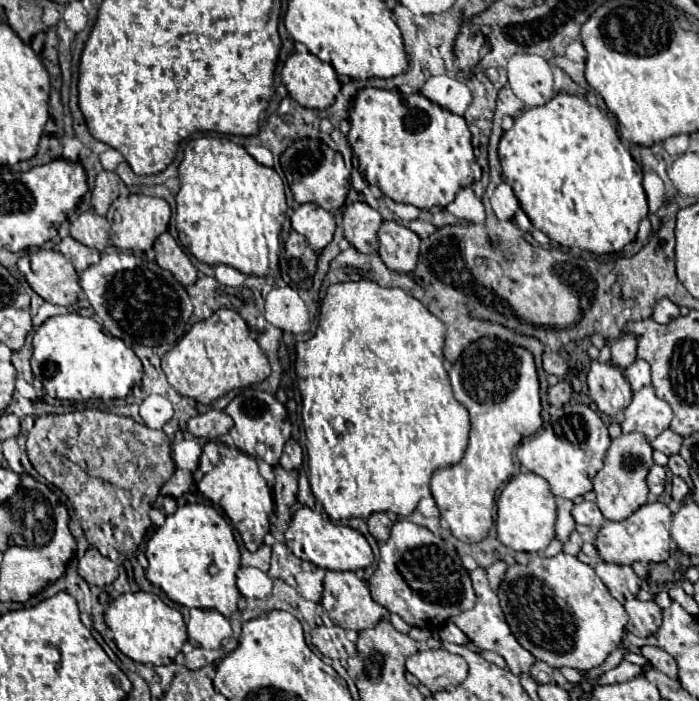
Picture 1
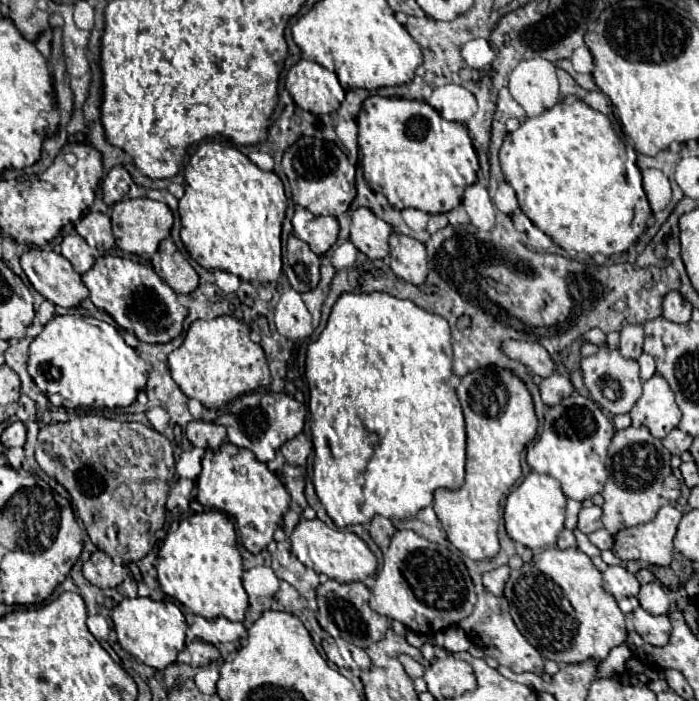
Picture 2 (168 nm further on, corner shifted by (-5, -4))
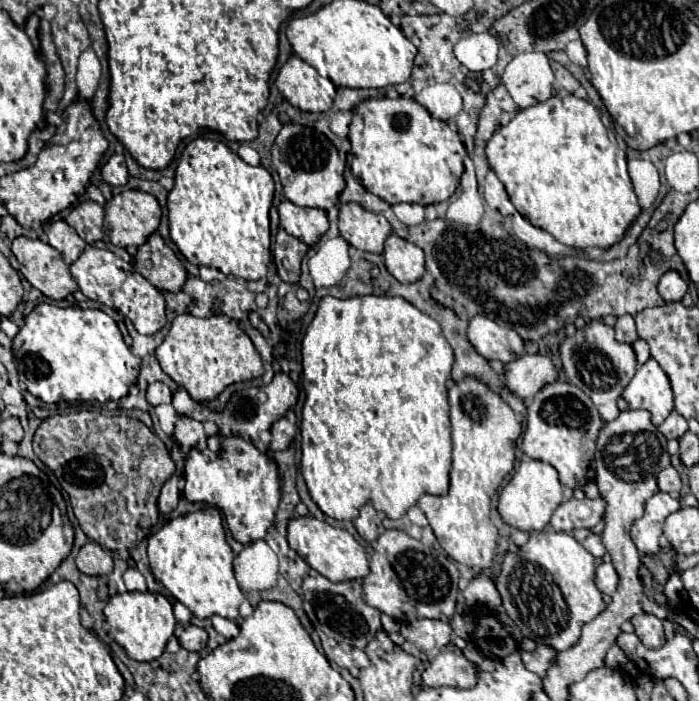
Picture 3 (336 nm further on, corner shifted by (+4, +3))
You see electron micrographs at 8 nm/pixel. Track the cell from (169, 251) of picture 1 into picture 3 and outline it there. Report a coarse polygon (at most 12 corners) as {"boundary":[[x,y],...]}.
{"boundary":[[157,232],[136,267],[160,291],[180,291],[184,265]]}

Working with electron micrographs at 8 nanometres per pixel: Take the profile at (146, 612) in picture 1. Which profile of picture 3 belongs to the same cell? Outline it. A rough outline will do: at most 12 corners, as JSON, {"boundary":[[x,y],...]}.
{"boundary":[[126,591],[104,607],[110,637],[136,661],[174,635],[172,603]]}

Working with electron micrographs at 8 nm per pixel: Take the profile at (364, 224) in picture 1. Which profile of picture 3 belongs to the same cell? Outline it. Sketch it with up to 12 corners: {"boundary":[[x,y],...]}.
{"boundary":[[358,203],[340,207],[340,235],[382,253],[392,233],[384,215]]}

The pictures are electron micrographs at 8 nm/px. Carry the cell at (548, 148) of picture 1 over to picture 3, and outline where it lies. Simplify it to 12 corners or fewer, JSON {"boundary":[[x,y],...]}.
{"boundary":[[592,103],[520,109],[486,145],[532,225],[612,247],[640,215]]}

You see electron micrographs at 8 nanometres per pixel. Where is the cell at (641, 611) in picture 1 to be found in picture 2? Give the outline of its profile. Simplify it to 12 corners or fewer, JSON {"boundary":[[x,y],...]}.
{"boundary":[[639,606],[633,610],[635,632],[653,646],[669,642],[671,622]]}

